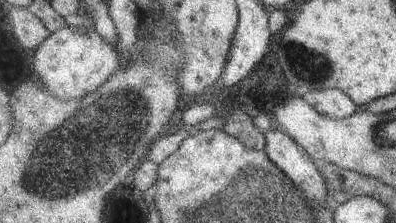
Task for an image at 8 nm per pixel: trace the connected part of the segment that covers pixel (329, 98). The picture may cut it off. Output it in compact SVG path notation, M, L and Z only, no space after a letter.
M341 89L306 91L303 97L317 109L317 112L335 120L347 118L359 109L358 104Z

